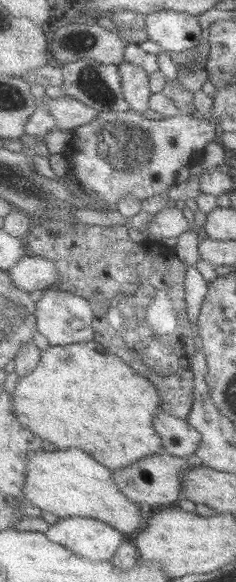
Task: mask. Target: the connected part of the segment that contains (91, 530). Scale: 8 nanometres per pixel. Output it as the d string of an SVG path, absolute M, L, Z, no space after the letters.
M89 517L60 518L46 535L91 561L112 560L127 539L110 524Z

